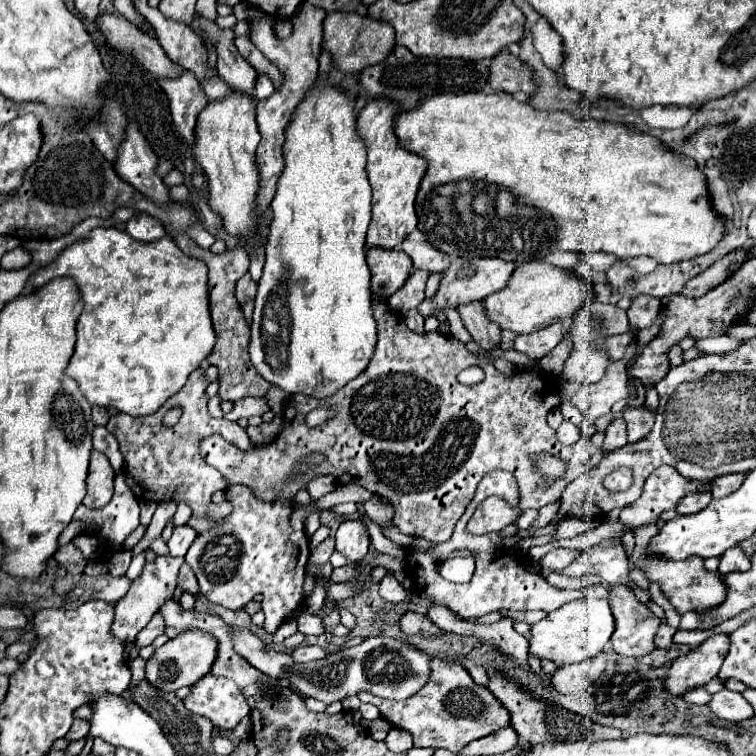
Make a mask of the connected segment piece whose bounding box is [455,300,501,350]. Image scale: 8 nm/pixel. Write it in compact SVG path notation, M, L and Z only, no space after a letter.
M483 300L461 304L455 310L459 312L459 316L461 316L465 328L469 330L469 334L473 336L473 340L477 344L481 344L483 350L493 350L501 342L501 334L499 334L501 328L487 318Z

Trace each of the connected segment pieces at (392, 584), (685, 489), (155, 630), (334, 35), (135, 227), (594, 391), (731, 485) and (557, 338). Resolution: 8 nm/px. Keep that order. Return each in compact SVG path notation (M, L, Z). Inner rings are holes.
M387 572L383 576L383 580L379 582L379 596L385 598L387 602L391 602L391 604L401 604L407 596L407 590L397 582L393 572Z
M660 466L653 471L649 482L645 482L641 498L635 504L621 510L619 522L629 528L637 528L647 522L657 522L659 514L675 508L679 498L683 498L689 492L703 490L705 486L707 484L691 482L679 476L679 472L672 466Z
M155 614L155 616L151 618L151 622L137 634L135 646L137 646L137 648L149 646L159 634L163 634L163 618L161 618L161 614Z
M329 12L325 18L325 36L323 46L331 52L333 66L341 72L357 74L367 66L379 64L395 50L395 32L393 26L383 20L373 20L369 16L359 16L355 12Z
M139 212L127 222L127 234L131 234L135 240L141 240L141 242L153 242L165 236L165 228L157 218L145 212Z
M634 340L627 347L625 356L621 360L609 364L603 380L599 380L597 384L583 384L579 392L571 397L569 402L575 404L583 412L583 416L597 420L609 414L611 406L617 400L623 400L629 396L626 364L635 354L637 346L637 341Z
M733 474L733 476L719 476L717 480L713 480L711 482L713 498L723 498L723 496L729 496L731 492L735 492L743 484L743 476L745 474Z
M557 322L557 324L551 324L547 328L541 328L541 330L535 330L531 334L519 334L515 338L515 350L531 356L533 360L539 360L543 358L545 354L549 354L563 338L563 324Z

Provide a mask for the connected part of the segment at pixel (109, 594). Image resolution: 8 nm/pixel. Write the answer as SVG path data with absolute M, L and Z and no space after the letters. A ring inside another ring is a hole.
M83 574L79 584L63 596L65 606L63 608L75 608L87 600L103 600L103 602L117 602L127 594L131 586L131 580L127 576L111 576L99 574L99 576L87 576Z

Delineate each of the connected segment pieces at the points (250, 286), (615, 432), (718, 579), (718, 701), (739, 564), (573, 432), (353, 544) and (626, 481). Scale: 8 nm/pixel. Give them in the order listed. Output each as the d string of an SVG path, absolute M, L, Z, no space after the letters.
M243 276L239 278L237 282L237 290L235 290L235 296L239 300L241 306L245 306L249 300L253 300L257 294L257 282L251 280L251 276Z
M622 418L614 419L605 430L605 444L603 444L603 452L607 450L615 450L627 444L627 425Z
M645 554L641 556L641 570L645 572L645 578L649 582L659 584L663 596L671 602L671 606L679 612L707 612L717 606L721 606L723 598L727 596L727 584L723 582L723 576L719 572L709 572L703 566L703 558L693 556L685 560L669 560L657 554Z
M727 688L713 694L711 702L707 706L711 708L713 714L717 714L719 718L731 720L731 722L739 722L739 720L753 716L751 704L739 692L731 692Z
M733 546L731 550L727 550L721 556L721 564L719 564L721 574L729 574L729 572L737 572L737 570L749 570L749 568L751 568L751 560L739 546Z
M563 422L559 428L557 428L557 438L561 444L573 444L579 440L579 428L571 422Z
M341 522L337 528L337 550L347 556L349 562L361 562L369 550L369 530L363 522Z
M619 468L619 470L611 472L611 474L607 474L605 486L607 486L607 490L613 490L613 492L631 488L633 486L633 472L631 472L631 468Z

